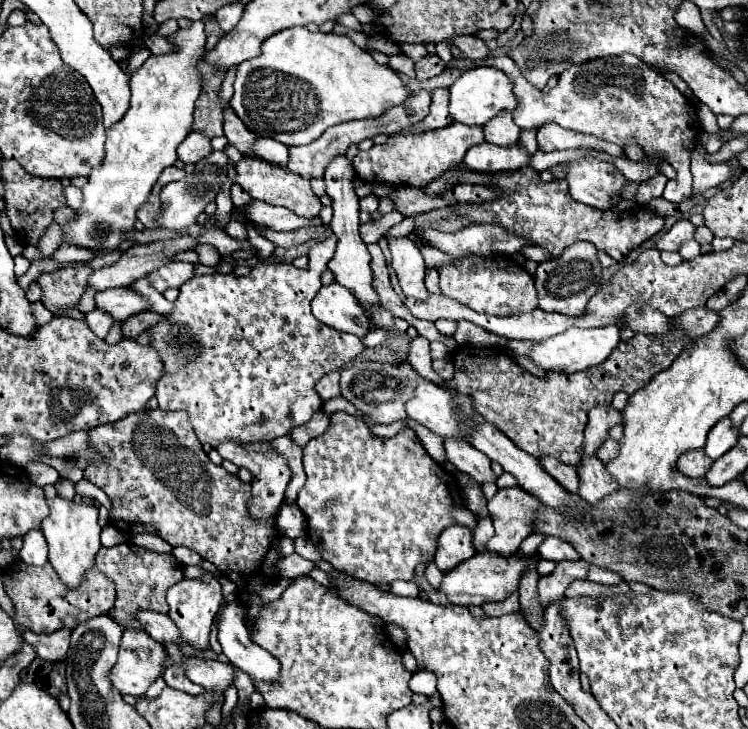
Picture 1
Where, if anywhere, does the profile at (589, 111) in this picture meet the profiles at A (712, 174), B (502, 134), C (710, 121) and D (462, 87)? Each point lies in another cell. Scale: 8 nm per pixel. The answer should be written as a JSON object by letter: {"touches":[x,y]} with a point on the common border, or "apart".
{"A":{"touches":[690,170]},"B":{"touches":[514,122]},"C":{"touches":[698,119]},"D":{"touches":[505,74]}}

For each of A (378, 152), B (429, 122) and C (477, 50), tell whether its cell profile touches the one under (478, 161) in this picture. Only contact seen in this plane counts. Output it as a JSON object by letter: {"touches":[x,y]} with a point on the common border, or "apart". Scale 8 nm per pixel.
{"A":{"touches":[470,148]},"B":"apart","C":"apart"}

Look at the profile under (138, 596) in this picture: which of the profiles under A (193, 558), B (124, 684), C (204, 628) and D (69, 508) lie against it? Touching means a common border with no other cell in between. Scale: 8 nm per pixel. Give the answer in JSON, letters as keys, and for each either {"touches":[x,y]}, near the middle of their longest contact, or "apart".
{"A":{"touches":[177,559]},"B":{"touches":[133,627]},"C":{"touches":[166,594]},"D":{"touches":[96,554]}}

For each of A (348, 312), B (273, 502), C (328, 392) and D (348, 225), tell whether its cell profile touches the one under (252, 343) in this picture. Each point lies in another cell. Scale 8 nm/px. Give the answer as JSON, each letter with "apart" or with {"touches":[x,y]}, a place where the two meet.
{"A":{"touches":[327,324]},"B":{"touches":[242,443]},"C":{"touches":[318,380]},"D":{"touches":[334,250]}}

